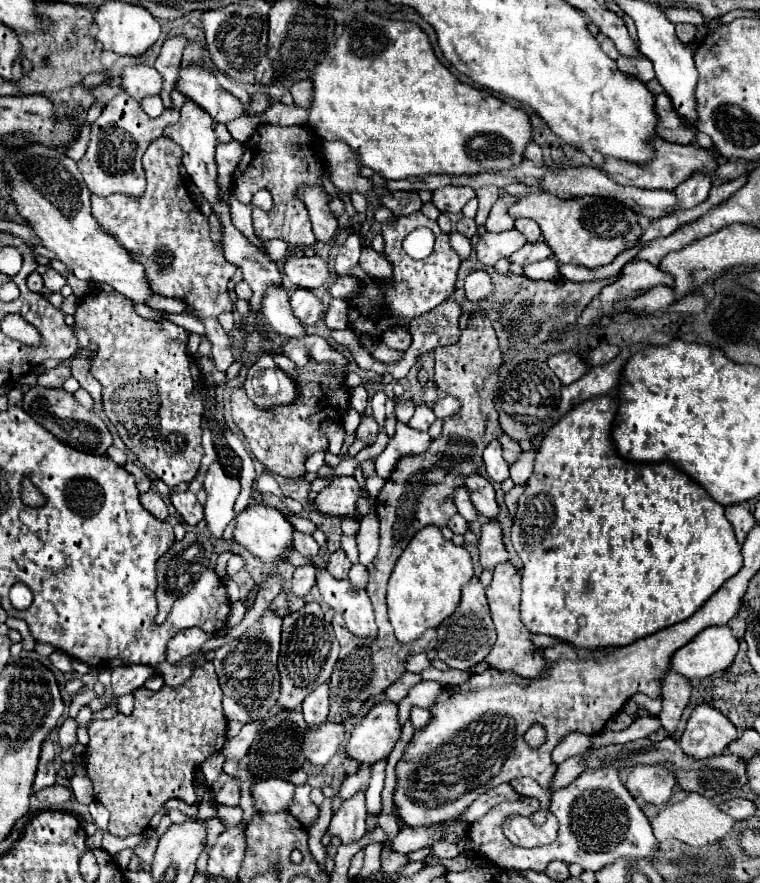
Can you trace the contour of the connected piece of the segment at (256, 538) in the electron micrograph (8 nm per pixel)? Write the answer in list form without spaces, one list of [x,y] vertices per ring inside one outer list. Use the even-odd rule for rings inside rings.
[[[252,504],[246,506],[240,514],[236,514],[236,524],[234,524],[234,540],[242,544],[250,554],[258,556],[262,562],[270,566],[278,566],[284,562],[282,558],[288,554],[288,546],[292,544],[292,524],[284,518],[284,514],[276,508],[264,506],[264,504]]]

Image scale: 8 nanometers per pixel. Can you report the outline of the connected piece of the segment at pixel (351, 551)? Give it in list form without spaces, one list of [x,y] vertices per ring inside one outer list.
[[[343,535],[341,537],[341,548],[345,551],[348,559],[352,564],[356,564],[359,562],[359,553],[355,537],[348,537]]]

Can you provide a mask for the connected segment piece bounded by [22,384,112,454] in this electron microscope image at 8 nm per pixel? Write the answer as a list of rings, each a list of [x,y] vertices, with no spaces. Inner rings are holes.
[[[32,386],[24,394],[22,408],[40,422],[46,430],[50,430],[58,440],[64,444],[88,452],[88,454],[106,454],[106,450],[112,444],[112,434],[106,426],[106,422],[100,418],[100,414],[94,408],[86,408],[74,400],[74,394],[66,392],[64,388],[46,388],[46,386]]]

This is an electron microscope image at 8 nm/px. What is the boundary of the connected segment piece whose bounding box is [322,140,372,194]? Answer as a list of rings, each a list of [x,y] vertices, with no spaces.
[[[324,140],[322,144],[324,144],[324,160],[328,160],[330,180],[338,190],[360,192],[360,194],[372,190],[372,184],[358,174],[360,162],[344,142]]]

